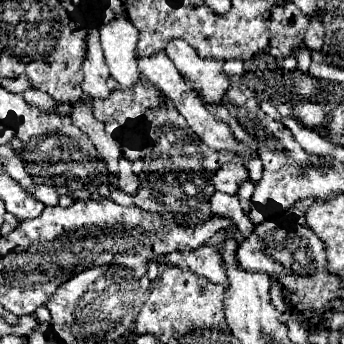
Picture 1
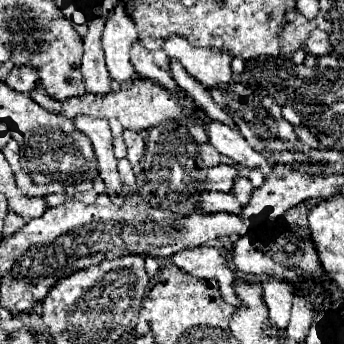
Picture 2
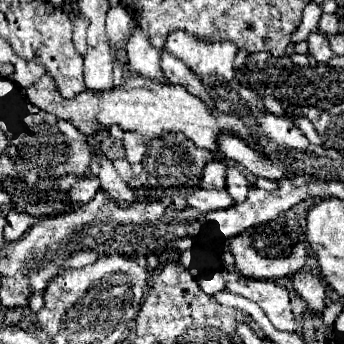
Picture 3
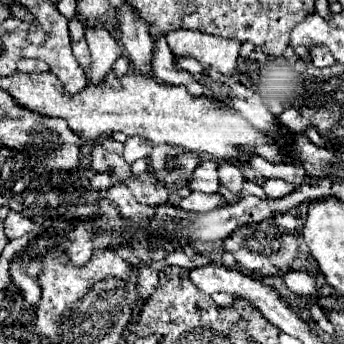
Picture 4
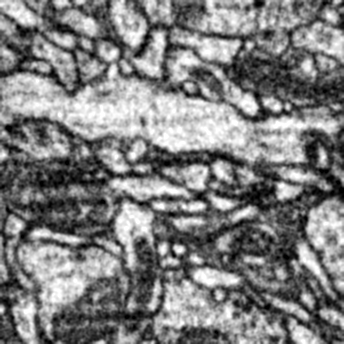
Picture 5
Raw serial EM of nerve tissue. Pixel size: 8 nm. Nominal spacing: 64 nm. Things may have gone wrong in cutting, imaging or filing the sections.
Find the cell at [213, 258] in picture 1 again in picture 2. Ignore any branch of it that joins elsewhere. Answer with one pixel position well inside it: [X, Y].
[207, 263]

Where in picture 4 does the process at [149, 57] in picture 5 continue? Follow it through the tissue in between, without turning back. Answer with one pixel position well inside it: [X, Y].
[163, 68]

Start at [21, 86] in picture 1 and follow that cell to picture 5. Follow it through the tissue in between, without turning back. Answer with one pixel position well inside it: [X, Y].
[36, 66]

